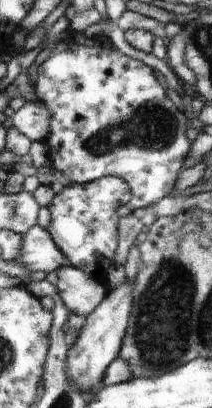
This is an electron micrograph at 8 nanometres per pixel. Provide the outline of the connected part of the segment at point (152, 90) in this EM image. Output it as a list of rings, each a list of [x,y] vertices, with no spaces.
[[[81,31],[72,32],[66,39],[62,40],[51,50],[49,58],[40,65],[37,81],[35,82],[35,91],[38,101],[49,108],[51,112],[51,122],[49,122],[49,136],[47,136],[46,144],[49,148],[49,160],[59,172],[63,172],[65,178],[69,178],[71,182],[76,184],[88,184],[102,177],[115,177],[123,180],[131,190],[131,200],[119,208],[119,217],[125,217],[132,213],[141,213],[153,202],[161,200],[168,196],[173,187],[176,186],[178,174],[184,166],[185,159],[190,153],[190,143],[188,142],[186,132],[194,124],[189,121],[186,114],[178,110],[173,102],[167,97],[166,89],[162,78],[154,72],[147,64],[143,64],[140,60],[130,58],[122,54],[113,42],[106,37],[87,38]]]

